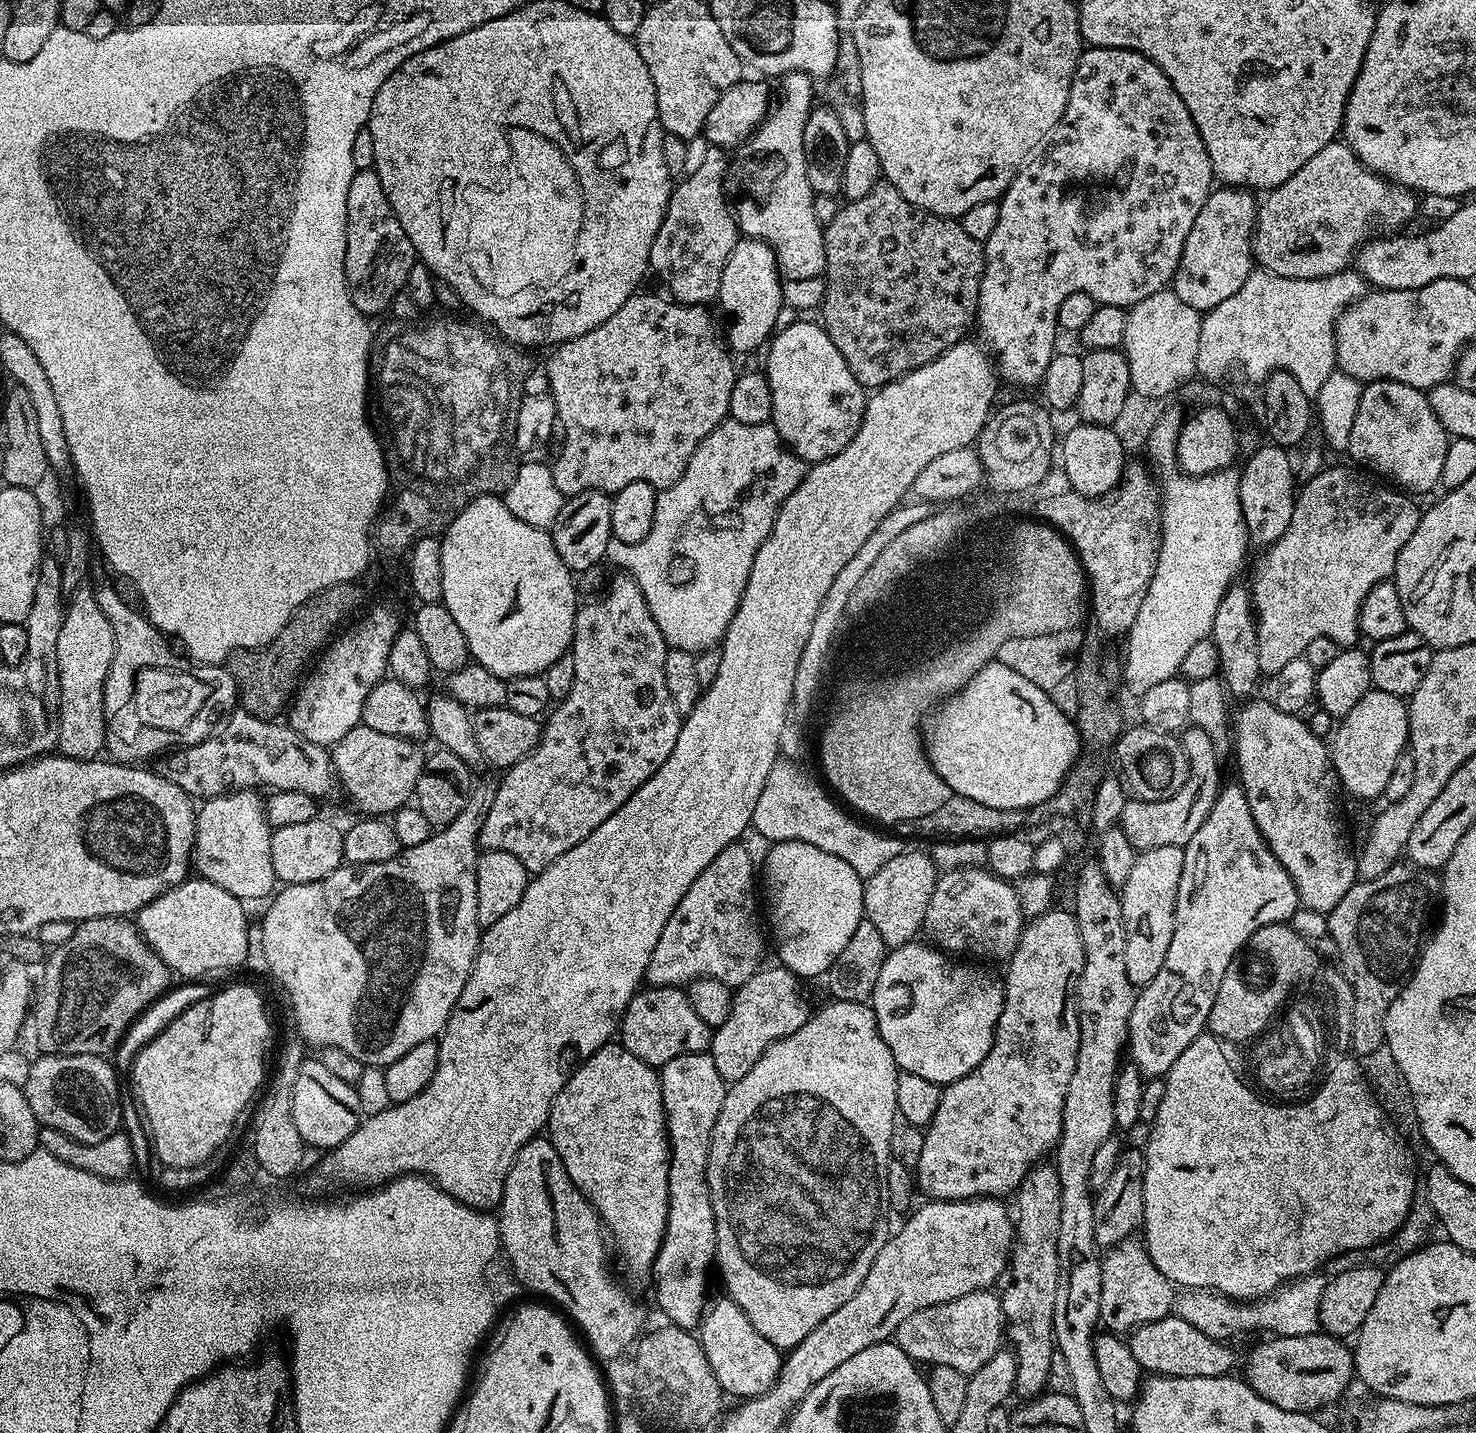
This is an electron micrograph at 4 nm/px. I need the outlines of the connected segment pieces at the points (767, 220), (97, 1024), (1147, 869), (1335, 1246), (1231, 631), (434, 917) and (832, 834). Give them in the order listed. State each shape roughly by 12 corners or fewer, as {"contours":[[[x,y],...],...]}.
{"contours":[[[788,72],[731,153],[737,229],[774,250],[785,305],[824,302],[806,178],[814,80]],[[122,916],[79,921],[34,996],[39,1051],[115,1053],[174,980]],[[1181,845],[1143,849],[1118,890],[1126,975],[1149,984],[1174,938]],[[1194,1038],[1142,1239],[1251,1302],[1391,1241],[1412,1164],[1357,1064],[1256,1104]],[[1226,590],[1210,639],[1225,689],[1248,698],[1262,679],[1252,593]],[[472,804],[281,887],[260,948],[305,1045],[443,1032],[482,935]],[[823,783],[762,786],[751,827],[810,842],[870,877],[902,844]]]}

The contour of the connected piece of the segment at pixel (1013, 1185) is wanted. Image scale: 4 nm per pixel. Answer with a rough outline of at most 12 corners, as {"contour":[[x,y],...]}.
{"contour":[[1031,917],[914,1184],[1004,1198],[1060,1143],[1082,934]]}

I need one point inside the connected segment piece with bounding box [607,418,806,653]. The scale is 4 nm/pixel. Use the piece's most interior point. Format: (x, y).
(692, 568)

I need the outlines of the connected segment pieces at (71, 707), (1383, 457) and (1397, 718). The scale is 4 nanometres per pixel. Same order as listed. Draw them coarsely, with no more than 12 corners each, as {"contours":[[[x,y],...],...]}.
{"contours":[[[95,591],[58,630],[59,755],[105,751],[114,630]],[[1363,385],[1346,452],[1417,494],[1449,439],[1421,389]],[[1367,692],[1339,717],[1330,768],[1360,800],[1383,797],[1409,747],[1408,705]]]}

